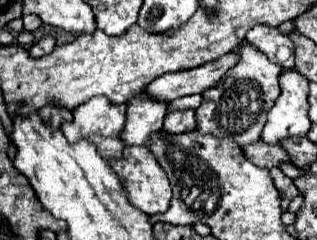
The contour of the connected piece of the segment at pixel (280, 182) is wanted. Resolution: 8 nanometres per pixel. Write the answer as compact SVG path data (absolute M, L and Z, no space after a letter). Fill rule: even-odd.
M272 168L270 170L270 178L274 180L274 186L278 188L278 192L282 196L282 212L288 212L288 204L298 194L298 188L296 188L294 180L288 178L280 168Z

